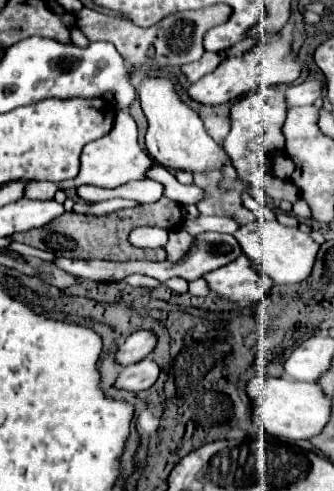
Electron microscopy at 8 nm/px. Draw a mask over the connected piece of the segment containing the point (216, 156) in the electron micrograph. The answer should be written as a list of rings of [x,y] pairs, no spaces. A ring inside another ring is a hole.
[[[143,75],[135,83],[135,91],[141,101],[141,109],[149,121],[145,149],[159,165],[167,169],[187,169],[187,171],[207,171],[207,169],[221,171],[229,163],[227,153],[209,137],[209,133],[203,127],[203,121],[179,97],[171,79]]]

